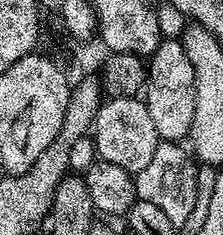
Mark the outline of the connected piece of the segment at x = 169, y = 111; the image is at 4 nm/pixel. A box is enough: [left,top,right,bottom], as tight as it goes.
[142,37,194,141]

